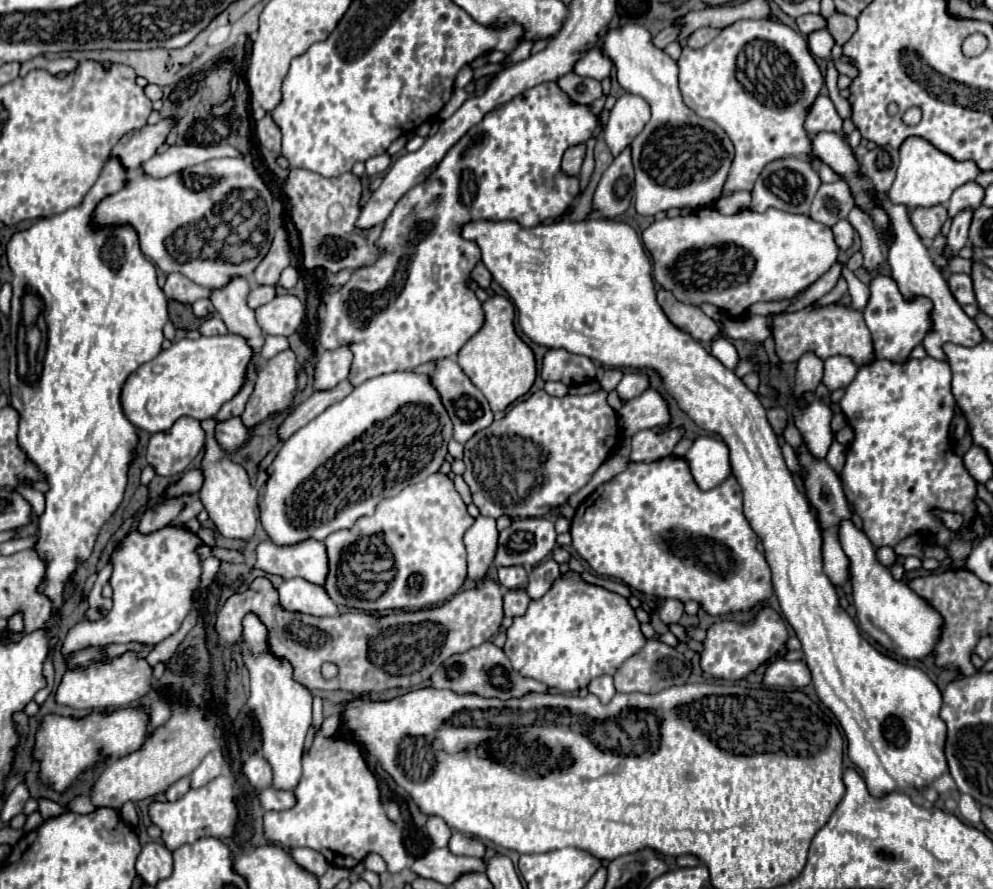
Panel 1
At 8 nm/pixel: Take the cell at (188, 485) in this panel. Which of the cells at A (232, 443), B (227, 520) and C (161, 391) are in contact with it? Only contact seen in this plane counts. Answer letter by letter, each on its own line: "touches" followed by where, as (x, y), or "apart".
A: apart
B: touches (202, 481)
C: apart

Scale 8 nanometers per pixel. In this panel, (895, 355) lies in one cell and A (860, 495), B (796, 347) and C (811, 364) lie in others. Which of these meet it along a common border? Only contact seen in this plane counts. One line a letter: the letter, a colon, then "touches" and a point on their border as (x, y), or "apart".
A: touches (891, 360)
B: touches (870, 334)
C: apart

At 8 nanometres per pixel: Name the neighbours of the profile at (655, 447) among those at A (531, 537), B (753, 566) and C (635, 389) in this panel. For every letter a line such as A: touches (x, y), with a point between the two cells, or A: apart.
A: apart
B: touches (652, 461)
C: apart

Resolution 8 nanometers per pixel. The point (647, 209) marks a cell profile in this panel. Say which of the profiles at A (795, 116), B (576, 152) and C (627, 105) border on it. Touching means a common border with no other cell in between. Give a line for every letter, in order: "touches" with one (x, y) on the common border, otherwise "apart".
A: touches (707, 119)
B: apart
C: touches (648, 106)

